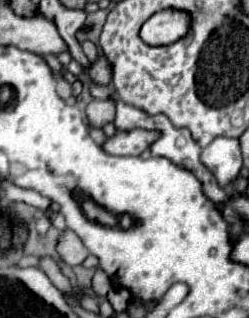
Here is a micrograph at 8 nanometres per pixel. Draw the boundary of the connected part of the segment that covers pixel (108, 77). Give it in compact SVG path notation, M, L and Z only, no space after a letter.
M100 56L100 58L92 64L92 68L90 68L90 78L92 78L94 82L98 82L98 84L110 84L110 82L112 82L112 68L110 68L110 62L108 62L104 56Z

